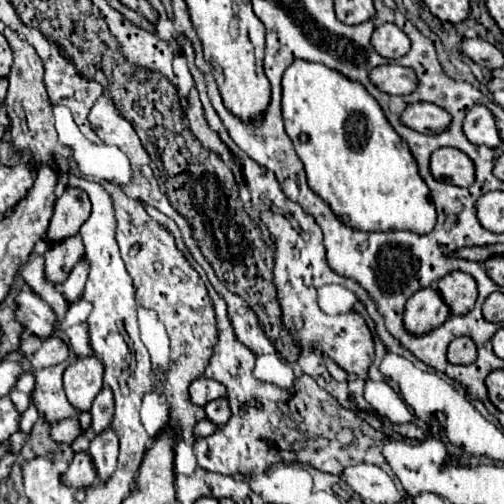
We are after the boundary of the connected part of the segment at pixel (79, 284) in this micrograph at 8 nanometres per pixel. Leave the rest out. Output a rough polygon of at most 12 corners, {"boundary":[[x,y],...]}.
{"boundary":[[81,258],[63,284],[67,302],[83,294],[89,262]]}

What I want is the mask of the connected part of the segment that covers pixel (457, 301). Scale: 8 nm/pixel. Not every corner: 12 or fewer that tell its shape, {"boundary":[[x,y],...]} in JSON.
{"boundary":[[453,270],[437,290],[453,314],[477,300],[473,276]]}

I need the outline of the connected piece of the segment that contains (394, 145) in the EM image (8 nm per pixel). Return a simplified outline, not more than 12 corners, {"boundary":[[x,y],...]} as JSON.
{"boundary":[[295,60],[285,130],[361,230],[431,232],[409,144],[357,80]]}

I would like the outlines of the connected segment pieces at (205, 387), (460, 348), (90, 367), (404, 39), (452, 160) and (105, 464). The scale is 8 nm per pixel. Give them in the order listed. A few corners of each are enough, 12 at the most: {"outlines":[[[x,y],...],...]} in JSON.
{"outlines":[[[211,378],[189,386],[193,404],[205,406],[223,398],[225,386]],[[469,336],[449,344],[447,358],[453,364],[471,364],[477,346]],[[77,358],[63,374],[69,402],[89,410],[103,388],[103,362]],[[391,22],[377,26],[373,48],[397,60],[411,50],[409,36]],[[457,148],[431,154],[437,180],[471,186],[473,160]],[[113,428],[91,440],[99,480],[115,472],[119,438]]]}

